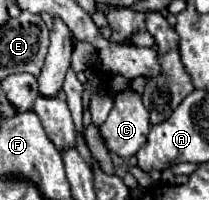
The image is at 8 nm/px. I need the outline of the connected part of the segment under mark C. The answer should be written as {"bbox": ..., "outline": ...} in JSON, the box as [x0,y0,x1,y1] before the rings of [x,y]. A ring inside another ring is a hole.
{"bbox":[99,76,151,156],"outline":[[[121,76],[109,80],[109,92],[115,106],[99,128],[107,148],[119,156],[133,156],[145,142],[151,128],[149,112],[141,104],[141,96],[129,88],[129,82]]]}

